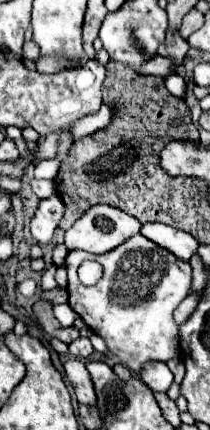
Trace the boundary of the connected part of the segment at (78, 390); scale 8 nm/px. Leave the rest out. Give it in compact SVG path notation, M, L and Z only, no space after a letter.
M71 358L63 364L63 368L65 368L65 374L67 374L69 382L73 384L77 400L83 402L83 404L95 404L97 396L95 396L95 390L93 390L91 376L85 368L85 362L81 362L77 358Z

